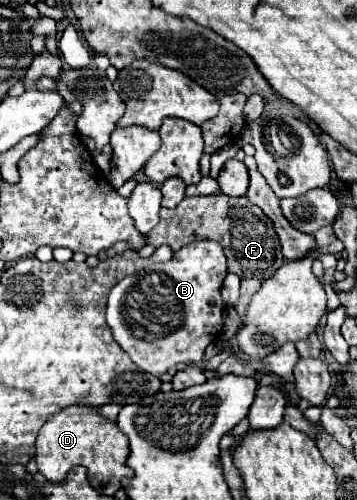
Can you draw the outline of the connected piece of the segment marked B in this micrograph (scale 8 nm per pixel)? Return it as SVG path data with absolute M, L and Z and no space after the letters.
M192 241L184 245L180 251L172 255L166 263L156 263L136 271L134 275L126 275L120 283L116 283L108 295L106 305L106 323L112 331L114 341L130 355L130 359L146 373L162 375L170 367L186 365L186 361L200 363L204 357L204 349L216 341L224 323L224 303L220 297L220 289L226 279L226 257L222 245L216 241Z

